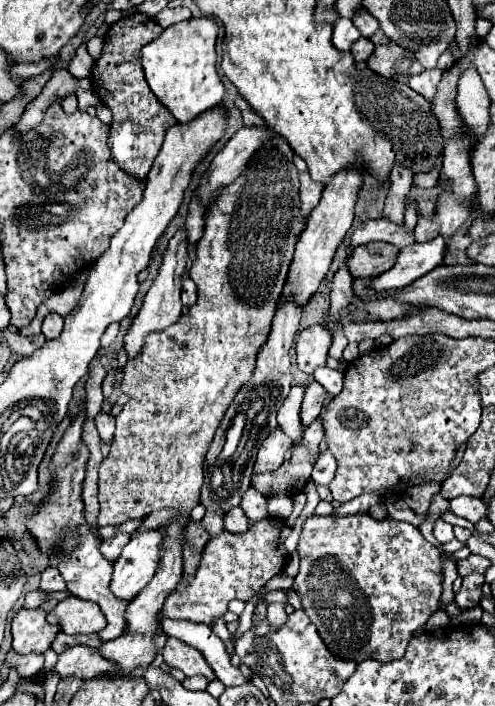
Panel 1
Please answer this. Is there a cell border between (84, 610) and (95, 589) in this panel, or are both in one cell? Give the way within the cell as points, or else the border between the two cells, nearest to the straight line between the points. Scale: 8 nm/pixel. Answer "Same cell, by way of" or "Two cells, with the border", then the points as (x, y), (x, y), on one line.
Two cells, with the border (72, 595), (99, 604), (101, 612), (105, 615), (107, 625), (98, 633)

